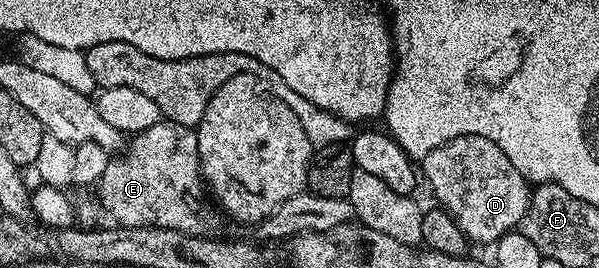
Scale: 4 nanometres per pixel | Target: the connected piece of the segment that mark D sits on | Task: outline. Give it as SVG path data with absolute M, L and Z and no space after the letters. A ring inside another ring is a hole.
M467 135L466 137L454 137L446 141L446 145L438 145L422 161L422 175L428 178L432 191L436 194L435 202L443 207L452 219L458 224L460 230L468 236L473 244L488 243L495 245L508 231L515 231L520 226L522 217L528 208L528 196L530 184L528 180L514 169L514 164L494 141L486 141L486 137Z

